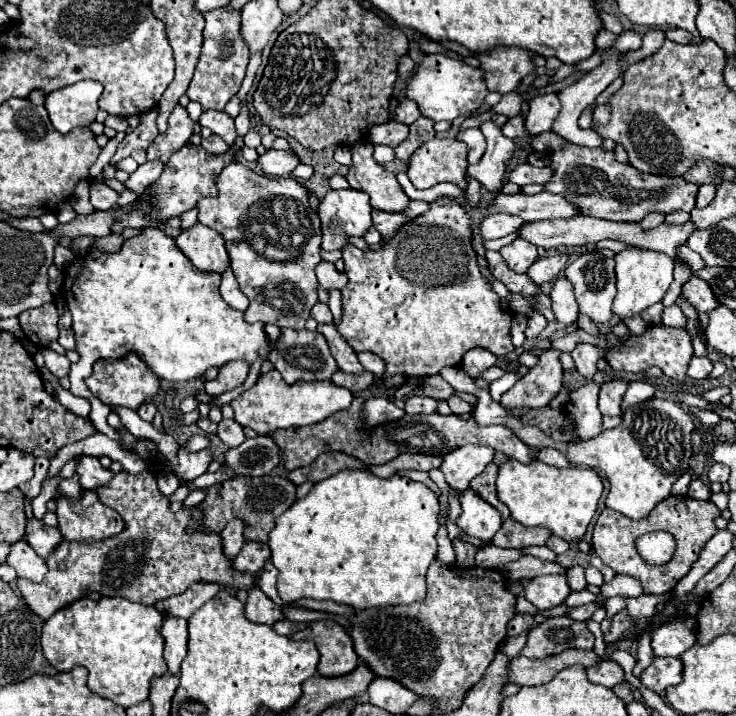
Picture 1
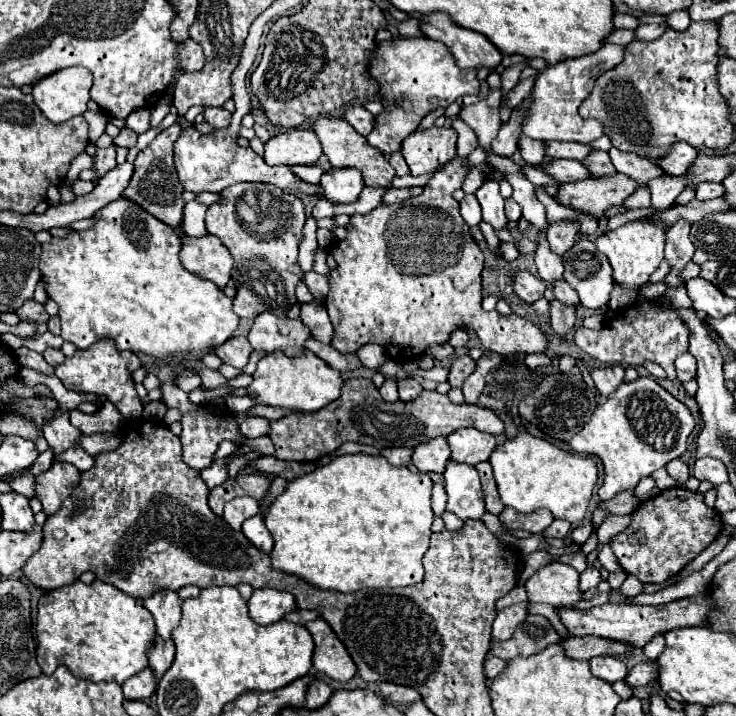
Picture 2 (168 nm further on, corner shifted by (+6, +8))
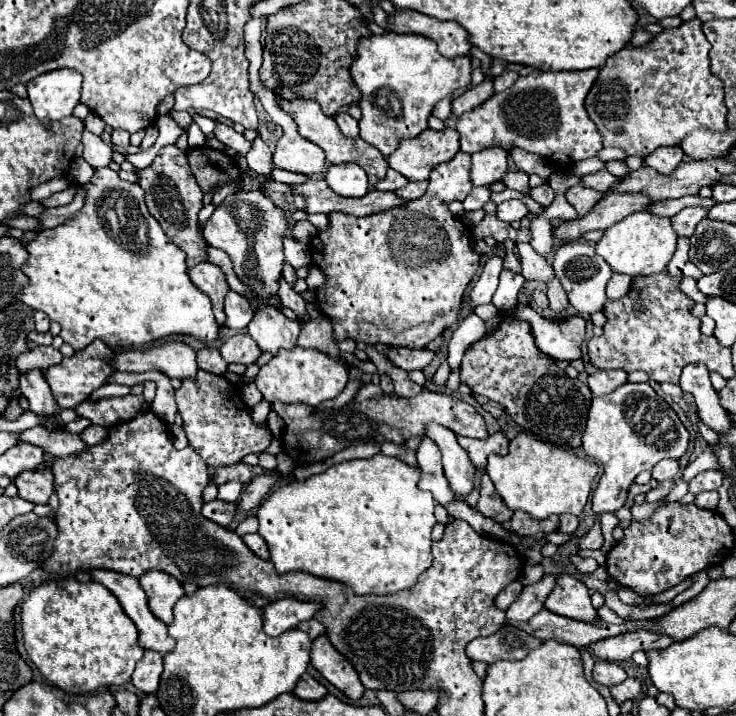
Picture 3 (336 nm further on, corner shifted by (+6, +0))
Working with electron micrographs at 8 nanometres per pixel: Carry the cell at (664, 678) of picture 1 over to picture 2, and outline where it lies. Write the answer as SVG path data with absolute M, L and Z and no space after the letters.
M641 662L631 668L631 672L625 676L625 680L631 688L637 688L637 686L645 686L645 684L653 682L655 676L657 676L657 662Z

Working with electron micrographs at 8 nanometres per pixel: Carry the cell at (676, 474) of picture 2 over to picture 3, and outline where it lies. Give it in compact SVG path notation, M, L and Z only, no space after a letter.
M663 460L661 464L657 464L657 468L653 470L653 478L655 480L673 480L679 476L679 462L677 460Z

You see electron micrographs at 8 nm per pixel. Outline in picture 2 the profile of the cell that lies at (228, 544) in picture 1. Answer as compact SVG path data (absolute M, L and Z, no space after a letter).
M241 496L231 500L229 504L225 504L225 512L223 512L223 520L233 528L233 530L241 530L241 524L255 516L259 512L259 504L257 500L253 500L251 496Z

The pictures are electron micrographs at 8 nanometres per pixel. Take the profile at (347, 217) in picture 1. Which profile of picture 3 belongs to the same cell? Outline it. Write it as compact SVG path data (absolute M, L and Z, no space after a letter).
M351 162L339 164L339 166L329 166L329 170L325 174L325 182L329 184L329 188L335 194L347 196L347 198L361 198L361 196L365 196L365 192L369 192L365 170Z

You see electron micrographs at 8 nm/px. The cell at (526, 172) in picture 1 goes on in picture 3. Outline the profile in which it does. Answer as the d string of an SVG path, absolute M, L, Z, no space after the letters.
M607 170L581 176L581 184L583 184L583 186L593 188L593 190L599 190L599 192L605 192L605 188L611 188L613 184L617 184L617 180L619 180L619 178L611 176Z

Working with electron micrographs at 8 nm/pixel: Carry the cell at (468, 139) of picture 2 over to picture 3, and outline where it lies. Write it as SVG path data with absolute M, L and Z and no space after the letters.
M599 68L577 72L533 70L527 76L519 76L509 90L493 94L481 108L459 118L457 132L461 134L461 150L475 154L491 146L503 146L505 150L519 146L553 160L561 168L595 156L603 144L597 126L587 116L585 98L597 76Z

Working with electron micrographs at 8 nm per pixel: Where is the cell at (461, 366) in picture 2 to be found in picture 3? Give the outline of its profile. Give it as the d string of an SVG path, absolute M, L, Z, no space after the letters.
M505 320L497 332L483 336L479 342L469 346L459 368L459 376L473 394L483 394L505 406L507 414L535 438L563 448L581 446L581 436L591 408L591 390L581 380L571 380L553 360L549 360L549 356L537 350L529 324Z

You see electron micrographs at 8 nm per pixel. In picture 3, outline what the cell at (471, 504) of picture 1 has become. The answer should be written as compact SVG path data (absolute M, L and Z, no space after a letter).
M429 424L425 436L441 448L445 476L449 480L449 488L455 494L455 500L465 502L467 496L475 490L475 466L467 458L467 452L459 446L457 436L439 424Z

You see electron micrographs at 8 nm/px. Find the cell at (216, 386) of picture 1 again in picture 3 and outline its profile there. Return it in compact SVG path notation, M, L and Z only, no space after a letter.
M235 334L231 336L221 348L219 348L223 360L227 364L243 364L243 366L249 366L253 364L259 356L261 356L261 350L257 348L257 344L253 344L253 340L249 340L247 334Z

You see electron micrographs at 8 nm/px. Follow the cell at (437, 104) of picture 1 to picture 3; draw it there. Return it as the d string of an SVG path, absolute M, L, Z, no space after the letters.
M387 32L381 36L371 36L369 40L363 40L357 48L359 48L357 60L353 60L351 64L351 76L361 90L359 106L361 106L363 116L359 120L359 128L361 132L369 132L369 144L375 146L385 158L391 156L399 148L401 140L415 138L423 130L427 130L427 120L433 108L437 106L437 102L451 96L455 90L463 86L471 86L471 60L465 56L457 60L441 58L433 40L425 36Z

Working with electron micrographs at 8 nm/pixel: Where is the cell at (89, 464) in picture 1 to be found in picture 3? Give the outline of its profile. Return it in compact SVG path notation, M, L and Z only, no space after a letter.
M33 370L21 376L21 392L29 400L29 410L35 412L37 416L43 416L43 424L41 424L43 428L47 428L49 432L63 430L63 424L55 418L55 414L59 412L59 406L41 372Z

